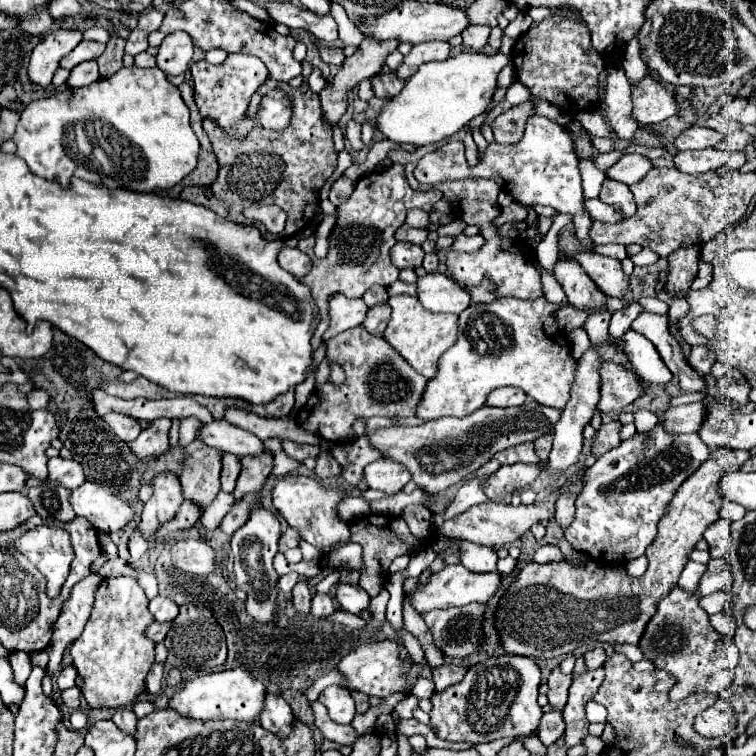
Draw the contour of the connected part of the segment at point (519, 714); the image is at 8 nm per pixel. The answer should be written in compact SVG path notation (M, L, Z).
M492 656L486 662L470 666L466 672L464 680L444 692L434 692L430 698L432 702L432 712L430 712L430 722L438 730L438 738L448 740L448 742L492 742L504 736L524 736L530 734L532 730L538 728L538 722L542 718L542 708L538 706L538 684L540 684L540 668L532 658L526 656Z

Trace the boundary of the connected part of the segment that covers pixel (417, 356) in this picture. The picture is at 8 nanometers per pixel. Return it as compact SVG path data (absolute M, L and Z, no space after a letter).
M406 294L388 298L388 304L392 308L392 318L384 332L386 340L412 364L416 372L426 378L434 378L434 372L438 372L440 356L446 352L446 346L452 346L458 338L458 316L428 312L416 296Z

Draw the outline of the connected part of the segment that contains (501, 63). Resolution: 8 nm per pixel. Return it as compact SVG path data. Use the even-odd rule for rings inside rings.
M460 52L442 62L426 62L406 82L406 88L388 102L376 118L378 130L394 142L412 142L418 146L440 142L462 130L474 116L482 114L498 88L498 74L509 64L511 55L502 52Z

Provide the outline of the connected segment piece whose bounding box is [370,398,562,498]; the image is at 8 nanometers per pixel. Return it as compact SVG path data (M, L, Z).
M528 398L526 404L516 408L482 406L466 418L438 418L416 428L380 428L370 434L370 442L380 448L386 458L404 464L410 470L414 484L434 498L448 486L458 484L472 470L480 468L498 450L550 434L560 420L560 414L562 412L556 408L542 408L542 404Z

